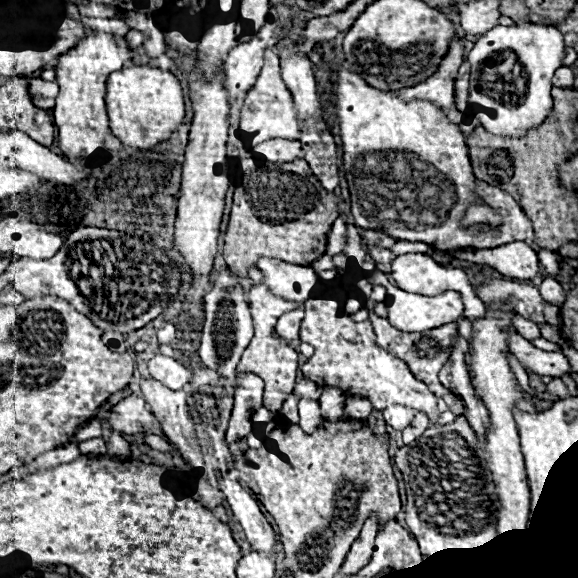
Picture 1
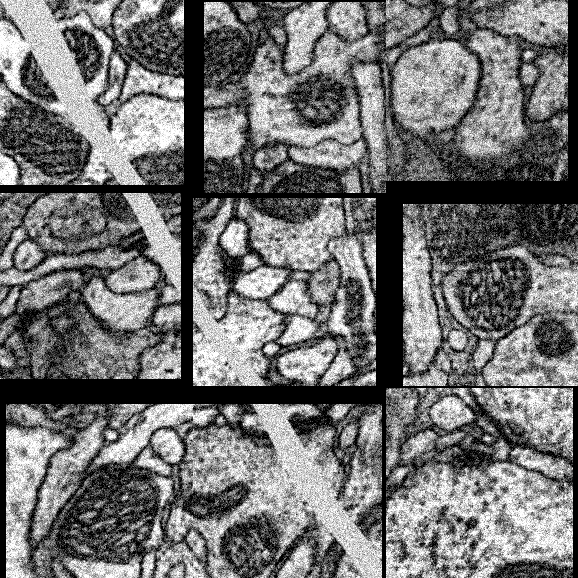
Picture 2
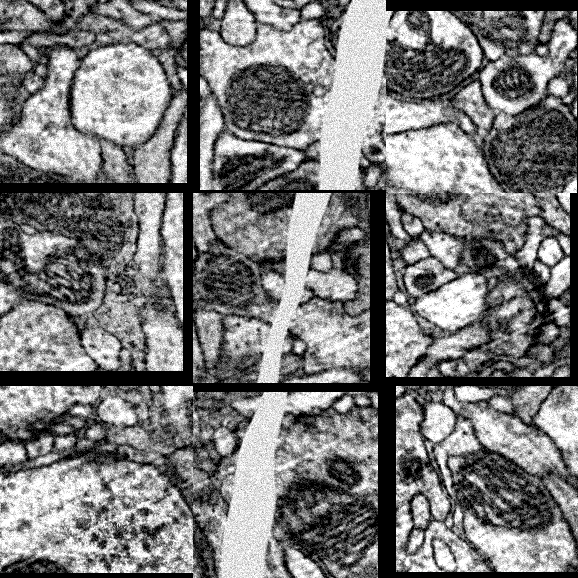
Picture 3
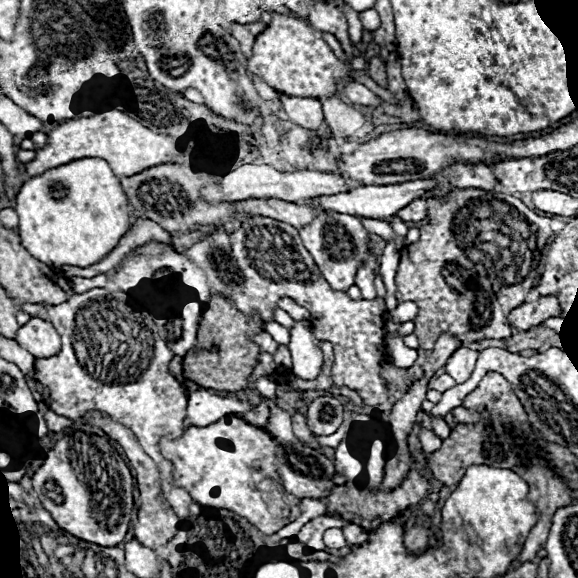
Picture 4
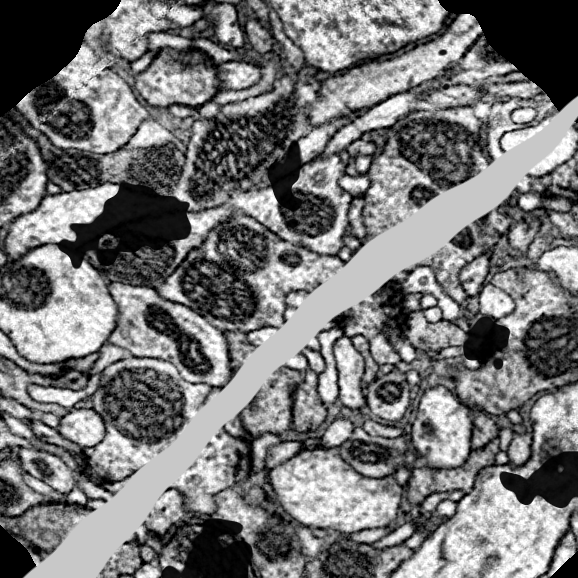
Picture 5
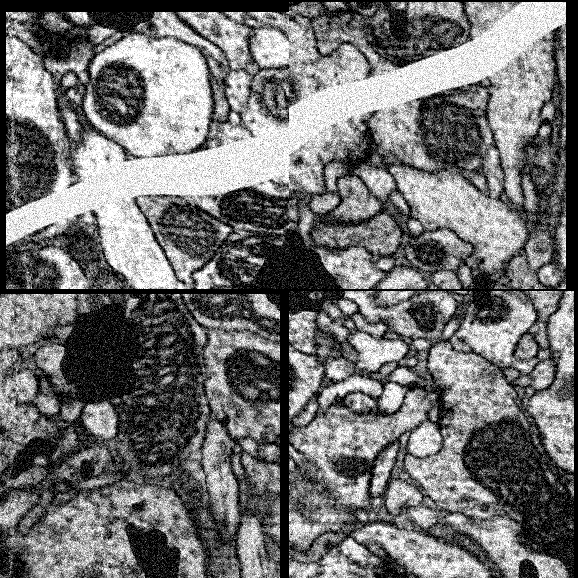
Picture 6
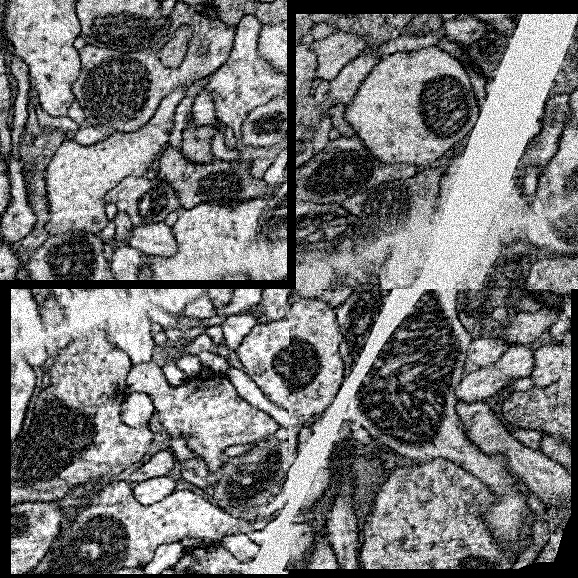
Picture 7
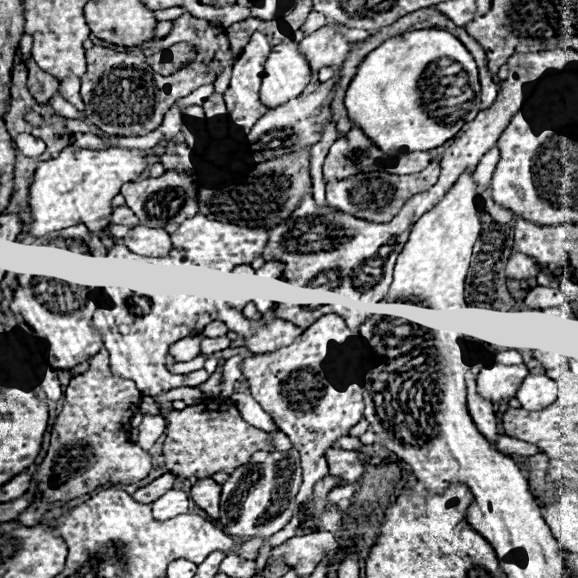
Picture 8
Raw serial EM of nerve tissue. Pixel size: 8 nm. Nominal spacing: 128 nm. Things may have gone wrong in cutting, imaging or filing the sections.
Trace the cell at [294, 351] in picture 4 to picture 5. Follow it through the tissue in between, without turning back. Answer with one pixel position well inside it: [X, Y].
[350, 362]

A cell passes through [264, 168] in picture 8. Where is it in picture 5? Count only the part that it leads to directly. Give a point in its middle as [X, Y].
[309, 413]

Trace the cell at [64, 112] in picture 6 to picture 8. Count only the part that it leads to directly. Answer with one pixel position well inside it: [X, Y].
[486, 165]

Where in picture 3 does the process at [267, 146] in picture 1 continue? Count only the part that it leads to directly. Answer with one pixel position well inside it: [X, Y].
[240, 167]

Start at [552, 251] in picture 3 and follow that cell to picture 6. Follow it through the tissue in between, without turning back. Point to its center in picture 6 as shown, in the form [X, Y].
[551, 276]

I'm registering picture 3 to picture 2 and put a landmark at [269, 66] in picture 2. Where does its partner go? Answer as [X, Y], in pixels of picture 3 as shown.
[309, 63]

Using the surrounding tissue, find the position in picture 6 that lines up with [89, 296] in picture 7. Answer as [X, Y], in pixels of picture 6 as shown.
[501, 330]

